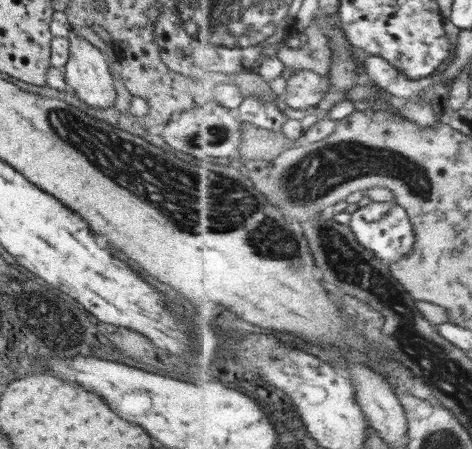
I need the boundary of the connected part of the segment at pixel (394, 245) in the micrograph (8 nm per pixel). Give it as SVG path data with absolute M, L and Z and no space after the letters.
M396 200L392 202L371 202L369 205L358 208L351 215L349 225L365 248L372 250L379 258L390 264L408 258L416 250L418 234L415 231L415 223L412 222L408 210Z

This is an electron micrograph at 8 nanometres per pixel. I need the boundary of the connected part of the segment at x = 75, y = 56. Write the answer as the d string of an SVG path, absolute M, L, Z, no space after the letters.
M75 31L69 33L69 59L63 67L64 78L67 85L73 89L74 100L72 102L90 106L90 108L104 108L113 106L115 102L116 88L112 81L112 75L108 69L108 64L104 59L103 51L96 48L91 42L76 34Z

